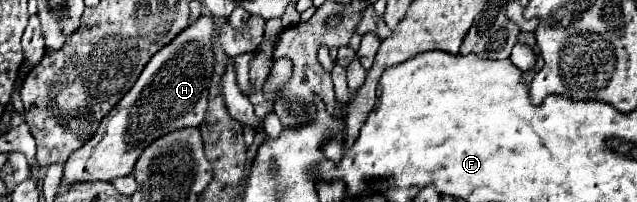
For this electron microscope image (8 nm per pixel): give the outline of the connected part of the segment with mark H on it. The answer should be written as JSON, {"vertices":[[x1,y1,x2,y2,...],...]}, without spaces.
{"vertices":[[201,16,191,22,181,34,177,34,173,42,153,54,135,86,101,120,95,136,85,146,81,146,81,150,75,150,75,154,69,156,61,180,63,186,85,180,111,182,113,178,127,176,131,174,135,160,139,158,143,148,155,138,185,126,199,126,203,122,215,64,213,32,213,18]]}

